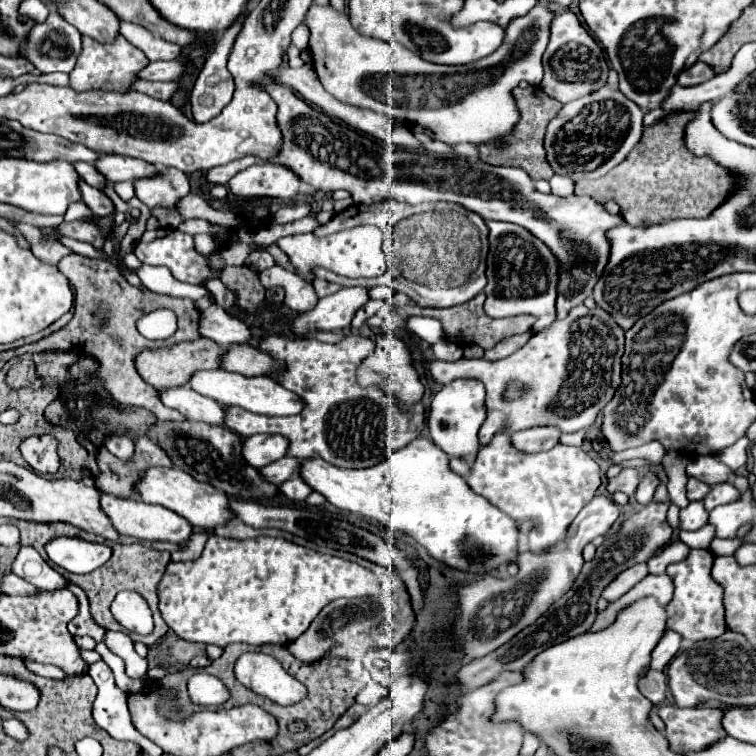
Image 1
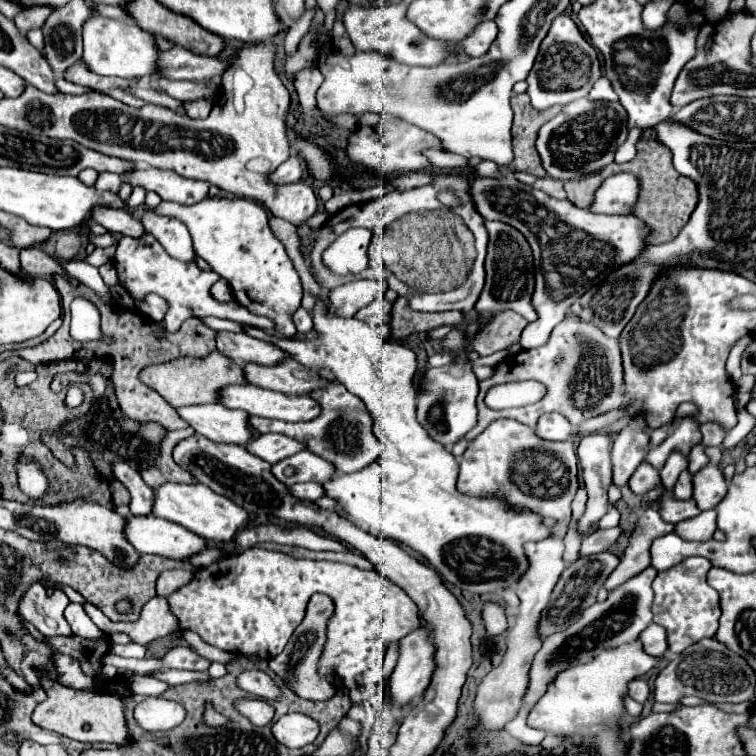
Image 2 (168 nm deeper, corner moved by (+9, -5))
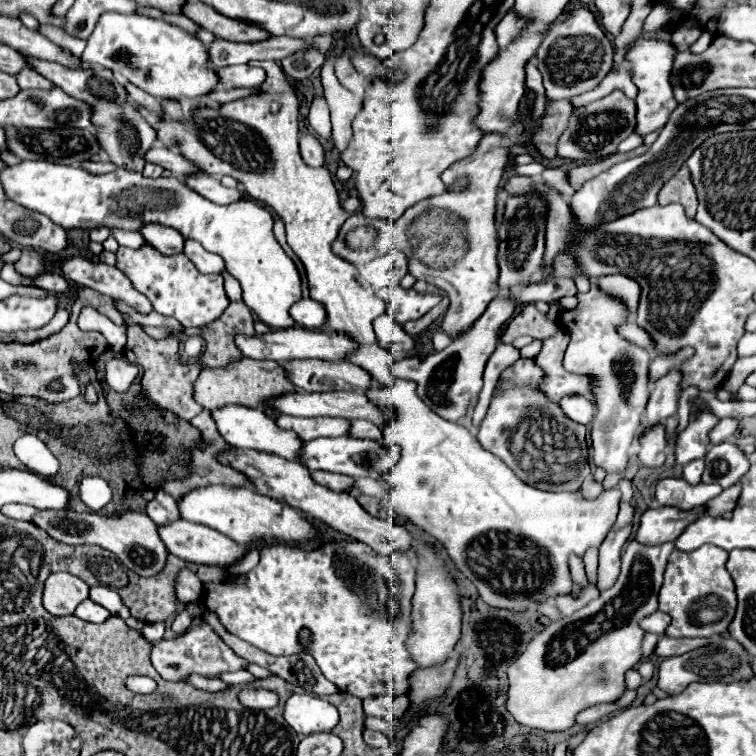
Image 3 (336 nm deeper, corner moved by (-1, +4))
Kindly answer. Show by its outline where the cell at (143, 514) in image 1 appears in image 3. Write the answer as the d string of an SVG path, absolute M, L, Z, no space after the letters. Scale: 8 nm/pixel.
M178 519L174 523L166 523L166 525L158 527L158 535L170 553L174 553L176 557L180 557L188 563L206 563L206 565L226 567L226 565L232 565L234 561L238 561L246 551L242 545L234 543L226 535L222 535L206 525L196 525L196 523L186 521L186 519Z

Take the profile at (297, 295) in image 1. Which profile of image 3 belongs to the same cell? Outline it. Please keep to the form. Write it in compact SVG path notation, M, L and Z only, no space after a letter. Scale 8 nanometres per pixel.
M302 299L292 307L292 317L298 325L306 329L322 329L324 327L324 307L314 299Z

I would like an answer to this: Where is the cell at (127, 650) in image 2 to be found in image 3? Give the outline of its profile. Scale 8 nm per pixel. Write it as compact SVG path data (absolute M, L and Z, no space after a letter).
M146 623L140 633L148 643L156 643L164 637L164 623Z

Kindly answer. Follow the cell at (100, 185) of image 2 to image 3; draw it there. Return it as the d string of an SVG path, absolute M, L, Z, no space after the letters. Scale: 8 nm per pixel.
M88 161L88 163L82 163L82 167L84 167L86 171L90 171L90 173L110 173L110 171L116 171L116 169L118 169L118 167L112 165L110 161L100 161L100 163Z

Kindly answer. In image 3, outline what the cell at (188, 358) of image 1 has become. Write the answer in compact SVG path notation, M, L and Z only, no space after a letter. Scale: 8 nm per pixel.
M248 357L234 359L232 363L216 369L202 369L198 379L194 381L194 399L200 403L204 409L216 409L220 405L236 403L236 405L248 405L248 407L266 407L264 403L270 397L282 395L292 391L292 383L286 379L284 369L278 363L268 363L268 361L256 361Z

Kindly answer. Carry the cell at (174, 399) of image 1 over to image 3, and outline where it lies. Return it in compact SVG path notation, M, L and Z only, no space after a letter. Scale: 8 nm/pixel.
M224 405L212 411L212 419L216 421L216 427L224 441L232 447L248 447L248 449L258 449L266 453L280 455L284 459L296 459L298 451L302 447L302 441L294 435L294 431L284 431L276 427L276 423L258 407L244 407L244 405Z

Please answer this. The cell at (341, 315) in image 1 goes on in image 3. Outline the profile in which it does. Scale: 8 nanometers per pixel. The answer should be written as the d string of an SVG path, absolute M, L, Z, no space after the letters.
M390 251L388 255L376 257L374 261L362 265L358 269L360 283L374 293L388 285L400 285L400 279L408 273L406 255L400 251Z

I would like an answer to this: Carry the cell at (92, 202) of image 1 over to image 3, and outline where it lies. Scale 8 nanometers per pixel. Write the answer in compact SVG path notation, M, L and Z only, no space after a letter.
M144 223L140 227L140 233L146 243L156 247L164 255L176 255L182 251L184 237L172 227L164 227L160 223Z

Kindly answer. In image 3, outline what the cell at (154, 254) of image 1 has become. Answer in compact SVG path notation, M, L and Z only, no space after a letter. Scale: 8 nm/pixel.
M144 243L138 249L120 247L116 251L116 257L124 265L122 271L132 281L132 285L150 299L154 311L158 311L162 315L168 315L168 317L174 317L184 327L202 327L202 325L206 325L208 321L220 317L220 313L230 303L230 299L224 291L222 275L218 275L218 273L212 273L212 275L200 273L196 269L196 265L184 253L180 253L180 255L162 255L152 245Z

